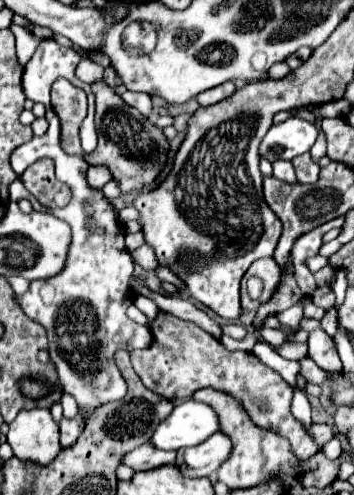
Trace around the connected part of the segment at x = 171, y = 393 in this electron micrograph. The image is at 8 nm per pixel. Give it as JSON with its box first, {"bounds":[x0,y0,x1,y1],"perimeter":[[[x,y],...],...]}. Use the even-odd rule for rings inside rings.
{"bounds":[130,311,320,461],"perimeter":[[[158,311],[158,317],[152,319],[148,327],[154,335],[154,343],[148,349],[132,351],[130,357],[136,375],[150,391],[166,399],[184,399],[192,397],[198,389],[212,387],[238,399],[254,425],[286,437],[296,459],[306,461],[320,451],[302,423],[290,413],[290,401],[294,395],[292,385],[288,385],[274,369],[262,365],[252,353],[228,351],[216,337],[208,335],[194,323],[180,321],[178,317],[164,311]]]}

